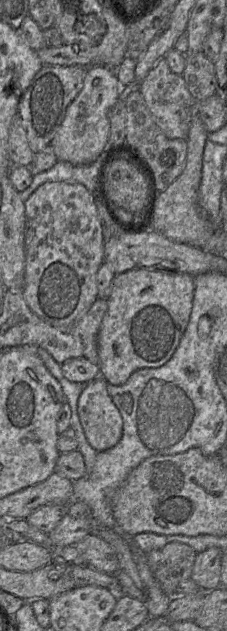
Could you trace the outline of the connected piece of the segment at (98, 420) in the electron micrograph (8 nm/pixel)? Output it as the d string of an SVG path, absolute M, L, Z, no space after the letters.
M98 376L81 392L77 412L85 438L98 452L114 447L121 439L123 421L107 392L107 382Z

